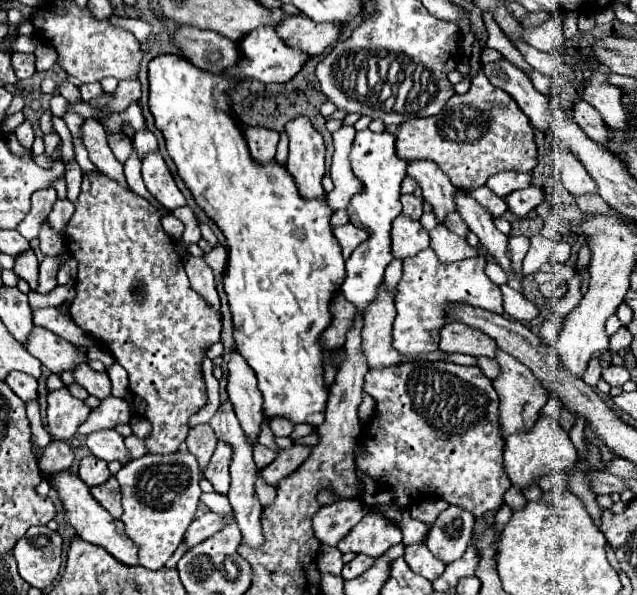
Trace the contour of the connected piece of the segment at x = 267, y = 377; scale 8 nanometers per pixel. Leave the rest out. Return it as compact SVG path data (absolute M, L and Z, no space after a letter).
M263 26L239 42L241 59L233 70L225 70L219 78L195 68L189 60L163 54L149 62L149 110L155 118L155 126L163 132L167 152L177 164L177 172L185 186L191 190L195 202L203 212L221 228L227 238L227 272L225 292L233 314L233 338L237 350L255 370L259 390L263 394L265 418L287 418L293 424L319 426L325 418L325 406L329 390L323 378L323 352L319 344L321 332L331 324L329 304L339 292L345 280L345 260L337 238L331 232L331 210L321 200L305 200L297 194L293 176L279 162L269 166L257 166L249 158L245 138L231 116L231 104L227 90L235 84L235 78L259 78L261 82L289 82L297 74L309 54L289 48L275 32L275 28Z

